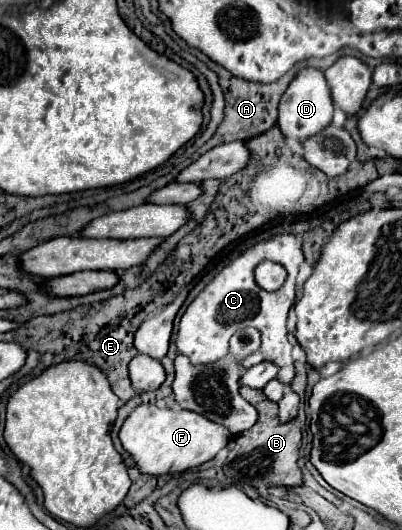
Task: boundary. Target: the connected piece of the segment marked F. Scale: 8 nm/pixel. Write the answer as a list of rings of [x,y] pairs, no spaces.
[[[138,405],[126,417],[118,437],[122,441],[122,447],[134,457],[138,469],[150,475],[182,473],[190,467],[198,467],[210,461],[230,441],[230,433],[222,425],[212,423],[194,411],[172,411],[160,409],[156,405]]]

